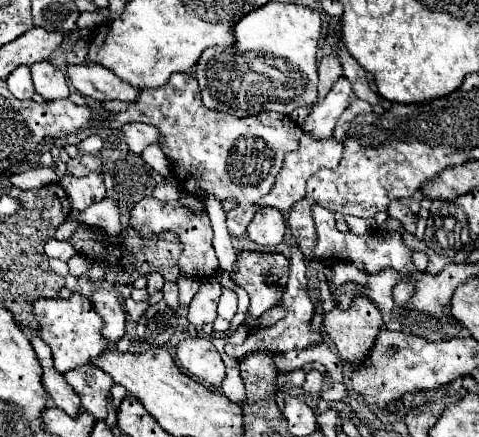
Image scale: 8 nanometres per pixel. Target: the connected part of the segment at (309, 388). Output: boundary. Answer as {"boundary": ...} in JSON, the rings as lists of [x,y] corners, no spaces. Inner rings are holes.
{"boundary":[[[311,370],[311,372],[307,374],[305,384],[303,384],[305,394],[315,394],[315,392],[321,392],[321,388],[323,388],[323,374],[321,374],[321,372],[317,372],[317,370]]]}

